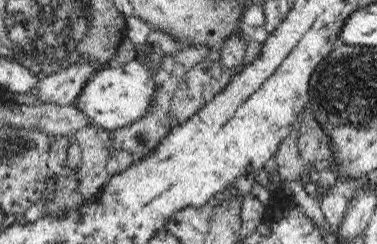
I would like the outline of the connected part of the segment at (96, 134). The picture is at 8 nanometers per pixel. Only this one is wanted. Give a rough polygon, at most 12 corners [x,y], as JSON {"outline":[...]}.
{"outline":[[89,125],[73,132],[83,155],[79,192],[95,200],[110,181],[109,131]]}

